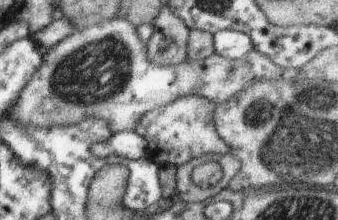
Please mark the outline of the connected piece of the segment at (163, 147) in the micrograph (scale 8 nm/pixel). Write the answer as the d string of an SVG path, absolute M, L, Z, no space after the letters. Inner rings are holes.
M185 95L177 98L171 104L163 105L162 107L155 107L136 124L135 132L143 137L147 143L147 158L159 165L173 164L180 166L195 157L203 156L204 154L218 154L226 155L230 152L230 146L224 141L216 124L213 122L215 118L216 103L210 101L208 98L199 95Z

